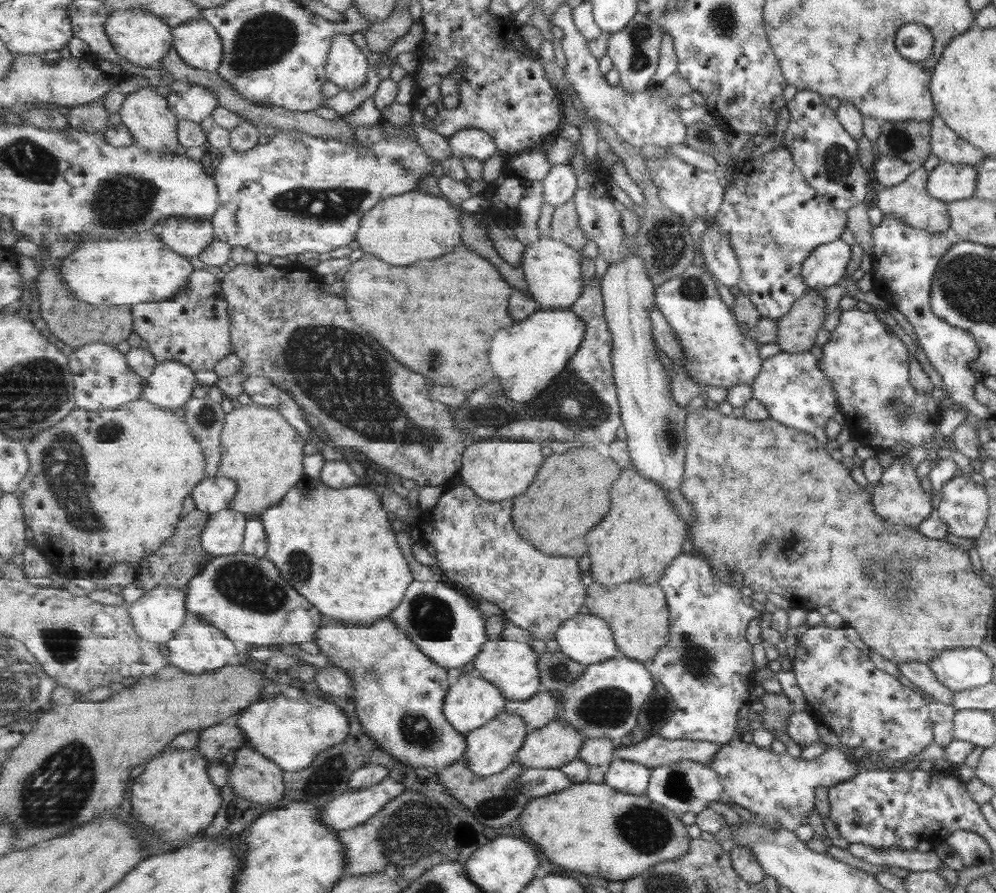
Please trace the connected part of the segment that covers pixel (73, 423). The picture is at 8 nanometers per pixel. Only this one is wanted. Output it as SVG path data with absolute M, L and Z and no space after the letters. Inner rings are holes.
M145 398L128 402L120 409L109 410L83 410L73 409L57 426L51 430L39 433L26 445L27 454L30 455L31 468L26 477L20 482L15 496L22 502L27 526L34 534L33 540L42 553L51 557L56 564L56 576L64 579L83 577L104 577L116 562L125 562L133 567L138 567L140 562L147 557L153 556L166 541L174 536L182 519L183 502L192 494L193 489L206 476L206 454L203 447L191 432L187 421L182 417L175 416L171 410L163 410L161 407L149 402Z

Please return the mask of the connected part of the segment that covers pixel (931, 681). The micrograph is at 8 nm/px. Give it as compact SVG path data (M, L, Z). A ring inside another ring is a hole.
M901 662L901 664L896 666L901 675L923 690L923 693L931 695L937 702L950 706L954 691L945 688L940 682L937 682L936 676L932 674L931 669L927 665L919 664L919 662Z

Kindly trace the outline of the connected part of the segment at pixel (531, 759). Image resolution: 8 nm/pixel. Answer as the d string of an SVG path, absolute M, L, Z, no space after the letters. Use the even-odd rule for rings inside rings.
M558 716L549 725L529 732L516 760L528 768L561 768L578 758L585 739Z

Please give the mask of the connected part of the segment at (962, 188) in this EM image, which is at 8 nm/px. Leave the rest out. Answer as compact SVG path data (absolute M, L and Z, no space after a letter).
M939 163L927 174L925 190L931 198L948 203L971 197L976 180L975 166Z

